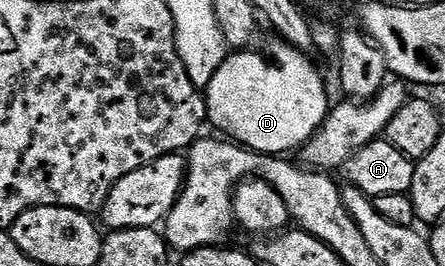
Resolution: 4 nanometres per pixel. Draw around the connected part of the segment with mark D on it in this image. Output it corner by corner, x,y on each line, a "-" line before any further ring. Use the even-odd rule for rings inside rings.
275,40
272,44
275,62
253,51
228,53
221,68
213,72
213,80
205,87
207,122
215,125
220,135
259,154
283,156
286,150
298,151
327,119
327,86
318,68
307,59
310,57
287,42

